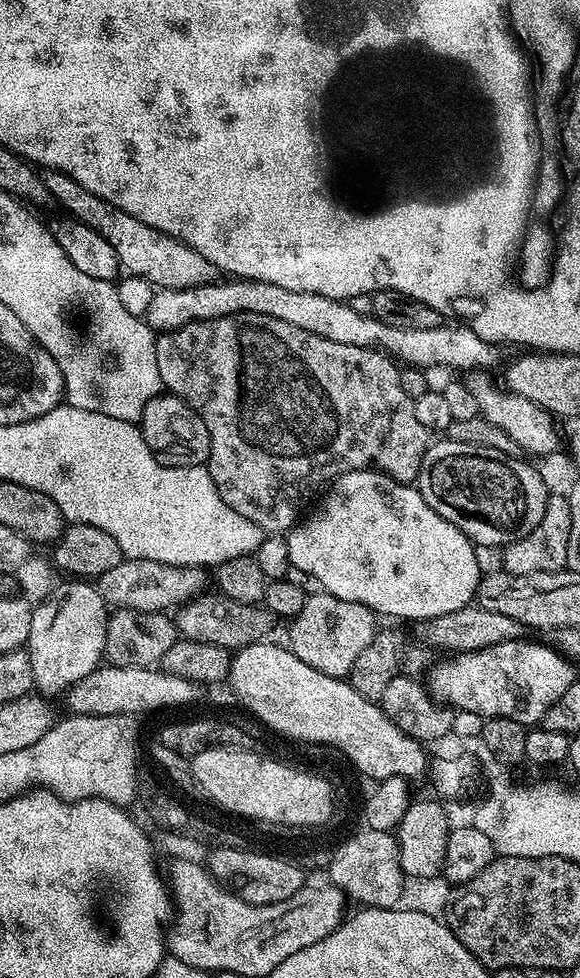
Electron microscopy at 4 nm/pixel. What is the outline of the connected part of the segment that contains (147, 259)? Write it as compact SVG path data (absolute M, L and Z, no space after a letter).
M48 170L42 177L49 197L57 200L71 219L90 226L90 230L102 234L102 238L110 242L114 254L120 259L121 269L127 275L146 278L156 288L185 288L217 279L218 269L206 262L198 250L186 246L181 240L154 230L154 226L146 226L146 222L138 222L134 214L126 214L126 210L118 210L118 206L98 198L98 194L90 194L86 186L74 182L64 172Z

